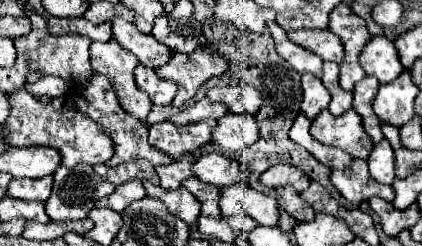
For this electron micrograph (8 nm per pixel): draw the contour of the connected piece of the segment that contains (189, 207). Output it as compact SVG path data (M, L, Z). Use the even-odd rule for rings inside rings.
M143 181L143 187L145 187L149 197L161 199L175 217L181 217L189 225L197 223L197 217L201 213L201 205L199 205L199 201L187 189L177 187L177 189L169 191L169 189L163 189L163 187L153 185L149 181Z

